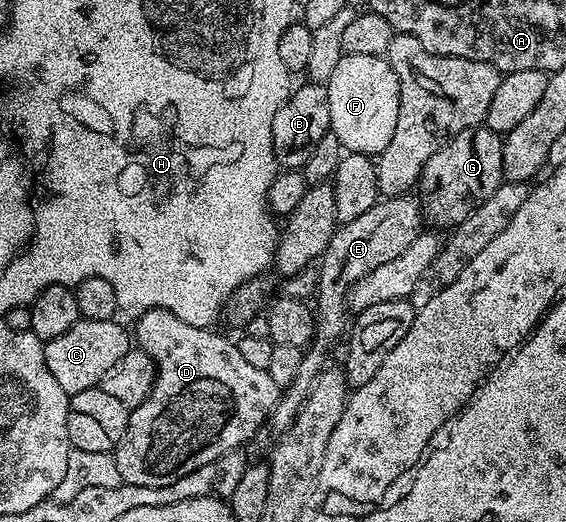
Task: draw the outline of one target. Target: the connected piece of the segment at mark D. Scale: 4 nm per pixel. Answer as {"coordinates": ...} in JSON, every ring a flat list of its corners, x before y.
{"coordinates":[[159,308,143,312,135,324,138,325,132,328,133,339,158,365,158,377,148,398,144,398,140,406,129,409,126,433,112,455,124,484,163,488,176,482,176,478,192,474,192,470,200,470,200,466,208,466,208,462,220,459,224,453,241,449,241,444,252,439,258,427,271,419,280,390,265,368,249,364,240,355,237,343,214,332,213,327,201,328,180,322,176,314]]}

